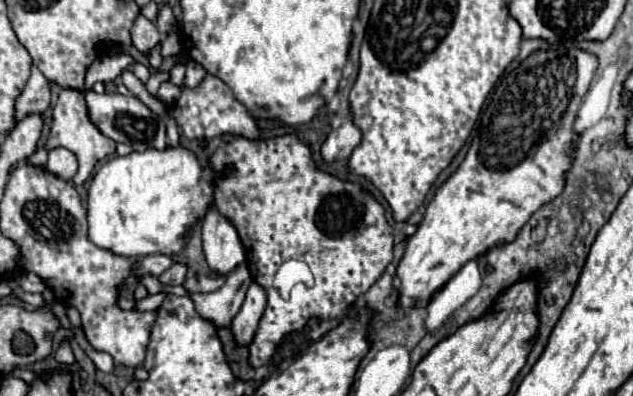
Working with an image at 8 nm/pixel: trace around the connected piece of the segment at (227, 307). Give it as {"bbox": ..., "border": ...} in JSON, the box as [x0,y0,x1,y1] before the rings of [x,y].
{"bbox":[189,264,253,330],"border":[[[243,264],[227,276],[225,284],[219,290],[209,294],[189,294],[189,296],[195,302],[195,310],[199,312],[199,316],[211,322],[217,330],[221,330],[231,326],[233,318],[237,316],[237,312],[245,302],[245,294],[251,282],[253,282],[251,274]]]}

